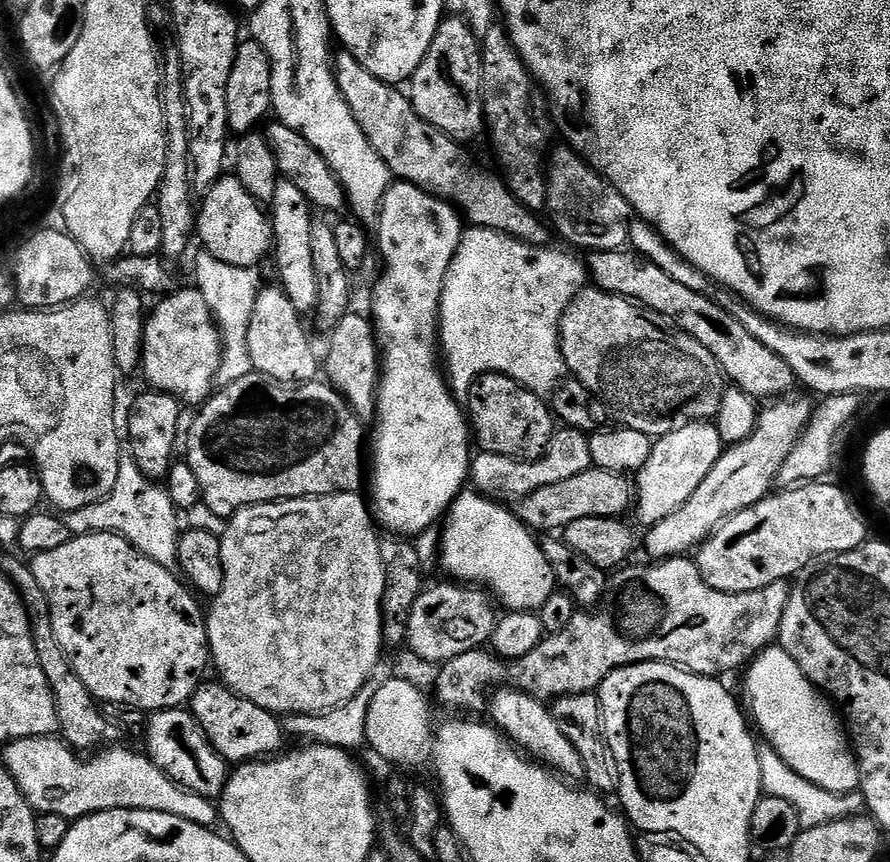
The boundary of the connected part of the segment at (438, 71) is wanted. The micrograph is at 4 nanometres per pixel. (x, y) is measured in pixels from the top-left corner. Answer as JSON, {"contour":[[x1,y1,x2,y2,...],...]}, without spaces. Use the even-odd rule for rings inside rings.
{"contour":[[459,14,445,15,441,20,438,30,434,34,434,42,430,42,430,50,426,50,426,58,422,58,422,66,414,70,410,81,410,99,418,118,430,122,434,130,442,130,450,139,459,144,471,145,471,140,476,140,485,131,484,103,482,102,482,54,480,53,481,37,467,20]]}

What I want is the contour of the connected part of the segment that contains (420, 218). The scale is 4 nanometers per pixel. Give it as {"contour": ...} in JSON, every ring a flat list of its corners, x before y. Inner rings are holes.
{"contour":[[393,183,378,213,384,273,372,292,370,319,380,345,382,371,376,399,376,433,370,436,370,507,379,527,388,528,384,530,401,538,416,538,433,527,465,491,472,470,474,437,470,421,442,371,442,360,438,355,440,299,446,270,450,270,450,262,460,245,461,231,462,217,453,205,413,184]]}

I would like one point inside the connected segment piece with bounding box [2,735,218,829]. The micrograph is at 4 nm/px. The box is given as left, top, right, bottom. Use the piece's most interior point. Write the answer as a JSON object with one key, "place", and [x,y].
{"place":[55,779]}

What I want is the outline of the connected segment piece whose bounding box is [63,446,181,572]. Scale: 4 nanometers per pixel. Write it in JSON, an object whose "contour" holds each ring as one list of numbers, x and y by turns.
{"contour":[[126,446,120,449,118,482,114,482,114,490,110,490,107,498,90,506,82,506,82,510,74,510,63,517,73,536,84,536,87,532,109,532,141,550,148,550,152,543,158,544,156,559,160,566,171,572,179,569,177,542,181,531,178,518,179,511,170,502,167,487,147,480,142,470,138,470,134,454]]}

